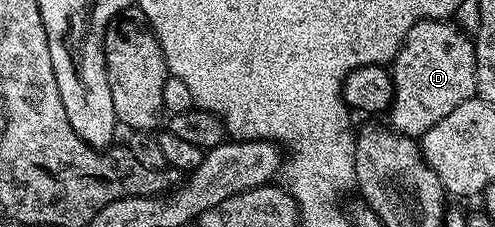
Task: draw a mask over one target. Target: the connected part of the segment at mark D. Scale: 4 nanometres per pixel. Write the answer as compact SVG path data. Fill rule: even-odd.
M449 19L417 20L408 30L402 48L392 61L394 97L388 107L389 127L406 136L421 137L440 118L452 114L465 100L475 99L476 54L474 41L465 36Z

